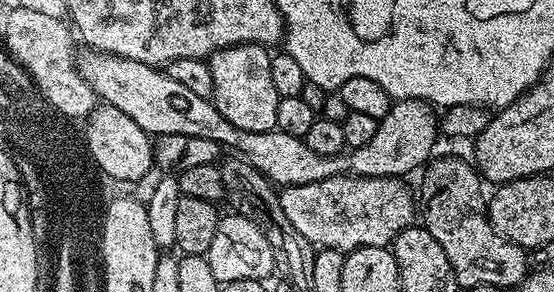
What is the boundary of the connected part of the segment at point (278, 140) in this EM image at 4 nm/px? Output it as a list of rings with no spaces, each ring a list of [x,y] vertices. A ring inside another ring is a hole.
[[[87,49],[84,52],[84,55],[82,52],[78,56],[77,62],[79,64],[79,72],[85,77],[88,86],[95,90],[96,96],[106,106],[121,109],[121,113],[125,113],[125,117],[133,117],[133,121],[137,121],[137,125],[141,125],[141,129],[145,134],[152,137],[161,135],[209,137],[209,141],[217,141],[220,148],[227,149],[227,147],[231,147],[237,150],[234,152],[241,154],[248,163],[254,165],[272,184],[282,188],[320,183],[321,180],[327,180],[331,176],[349,174],[369,177],[405,177],[407,173],[415,170],[419,165],[420,167],[424,166],[430,160],[433,153],[431,149],[437,137],[439,138],[439,119],[437,115],[434,115],[436,112],[432,104],[419,98],[398,99],[392,102],[389,113],[379,120],[377,132],[368,144],[333,155],[314,153],[313,149],[309,149],[306,140],[292,137],[289,133],[281,133],[278,129],[263,131],[262,133],[238,129],[237,126],[229,121],[225,121],[225,117],[221,117],[221,113],[215,108],[211,99],[197,97],[197,93],[193,93],[193,89],[185,89],[185,85],[181,85],[181,81],[173,81],[173,77],[169,77],[166,70],[150,67],[141,61],[122,59],[104,51]]]

